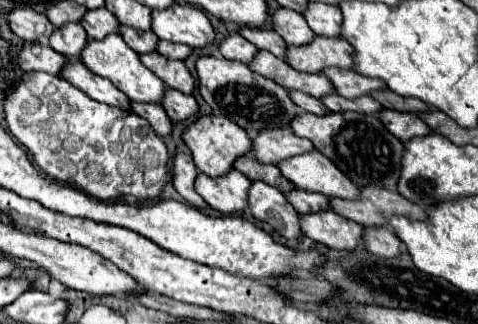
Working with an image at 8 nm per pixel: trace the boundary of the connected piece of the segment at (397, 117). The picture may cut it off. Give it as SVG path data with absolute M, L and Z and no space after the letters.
M381 109L377 113L377 117L381 119L381 123L389 129L389 133L393 133L397 139L401 139L403 143L409 141L411 137L421 137L421 135L429 135L429 127L421 121L419 115L415 113L399 113L399 111L389 111L389 109Z

